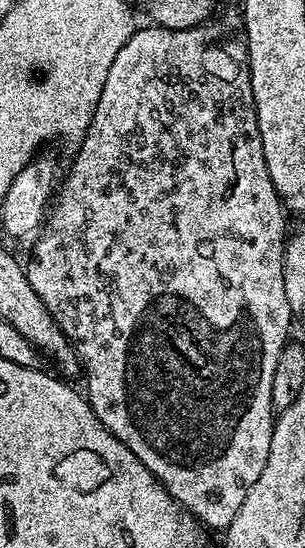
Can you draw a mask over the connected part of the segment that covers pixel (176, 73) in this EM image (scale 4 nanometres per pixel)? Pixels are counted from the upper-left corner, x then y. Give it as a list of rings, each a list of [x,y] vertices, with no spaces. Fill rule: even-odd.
[[[214,23],[197,24],[195,28],[188,30],[172,30],[157,26],[139,27],[132,34],[132,38],[128,38],[128,42],[124,42],[124,46],[120,46],[120,54],[116,54],[116,58],[108,70],[108,78],[104,81],[104,90],[100,94],[100,102],[96,106],[92,122],[88,126],[85,136],[77,145],[79,148],[78,153],[74,156],[74,165],[70,168],[70,174],[68,176],[66,174],[61,183],[60,191],[49,209],[42,230],[33,241],[33,244],[35,243],[34,253],[31,254],[30,261],[28,259],[25,261],[24,267],[28,282],[32,282],[32,290],[36,290],[36,294],[40,294],[40,302],[44,302],[44,306],[48,306],[52,318],[56,318],[60,330],[64,330],[74,351],[78,353],[81,367],[84,369],[84,376],[86,372],[84,395],[89,400],[96,418],[100,418],[102,425],[116,438],[120,438],[120,442],[124,442],[124,446],[128,446],[128,450],[132,450],[132,454],[136,454],[136,458],[140,458],[140,462],[144,462],[144,466],[148,466],[150,473],[196,517],[199,524],[210,530],[213,528],[225,530],[232,522],[232,518],[236,518],[236,510],[240,510],[244,498],[248,498],[248,490],[252,486],[252,482],[256,482],[256,478],[260,478],[260,470],[264,470],[264,466],[268,462],[268,446],[272,446],[272,430],[276,419],[276,413],[272,406],[272,374],[276,370],[274,356],[278,356],[278,344],[282,344],[282,332],[286,332],[286,296],[282,296],[282,287],[284,286],[284,250],[288,235],[288,229],[286,229],[288,216],[284,211],[282,199],[276,194],[276,186],[272,186],[272,178],[268,174],[268,162],[264,162],[264,146],[260,142],[260,126],[252,98],[250,58],[246,54],[246,45],[239,37],[237,40],[236,37],[229,36],[220,25]]]

